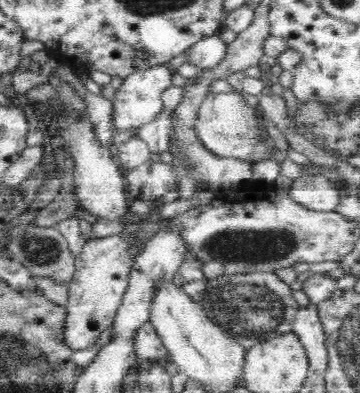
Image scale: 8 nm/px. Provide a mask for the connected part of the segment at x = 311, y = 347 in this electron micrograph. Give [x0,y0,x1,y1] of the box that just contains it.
[291,303,327,373]

